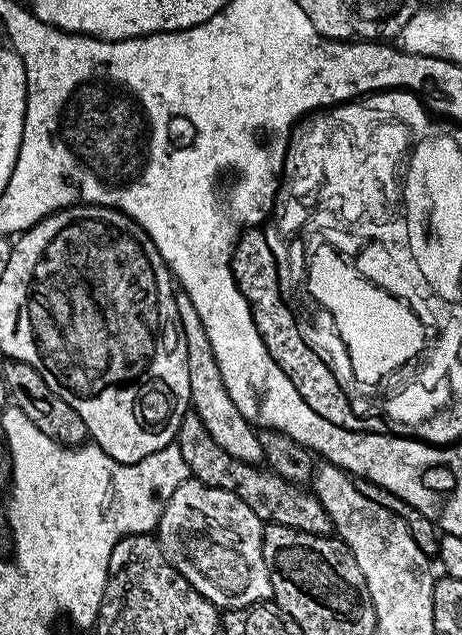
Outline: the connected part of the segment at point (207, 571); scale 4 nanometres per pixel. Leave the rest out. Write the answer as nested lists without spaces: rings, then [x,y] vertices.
[[[193,477],[185,479],[172,493],[164,505],[162,516],[156,528],[158,544],[166,553],[169,561],[177,571],[200,593],[219,609],[237,609],[252,607],[256,603],[267,602],[272,596],[272,581],[264,565],[262,552],[262,532],[264,524],[236,493],[224,489],[209,487]]]

